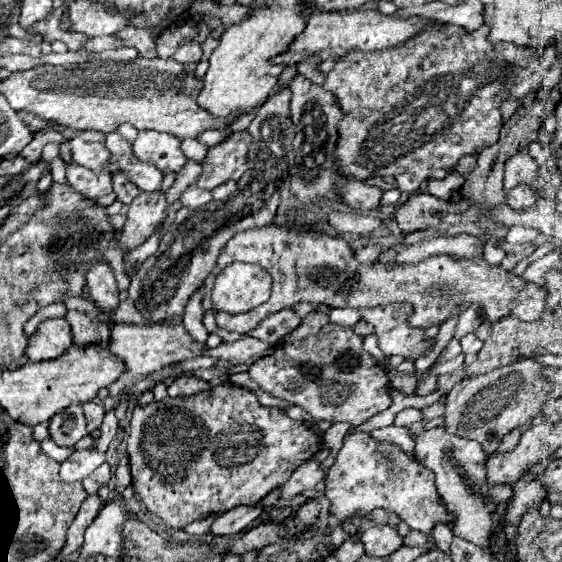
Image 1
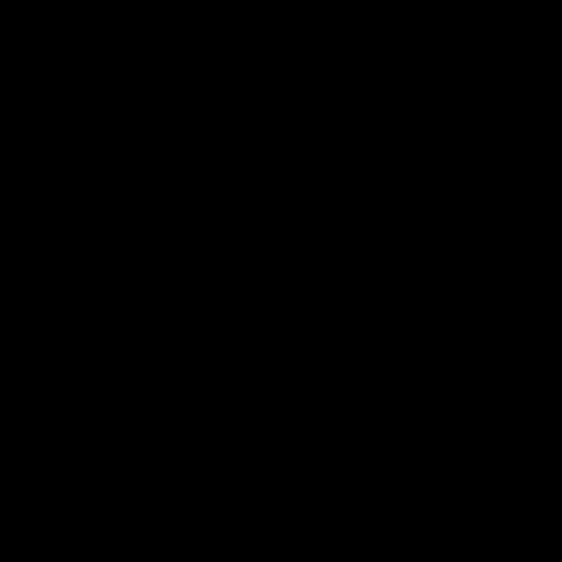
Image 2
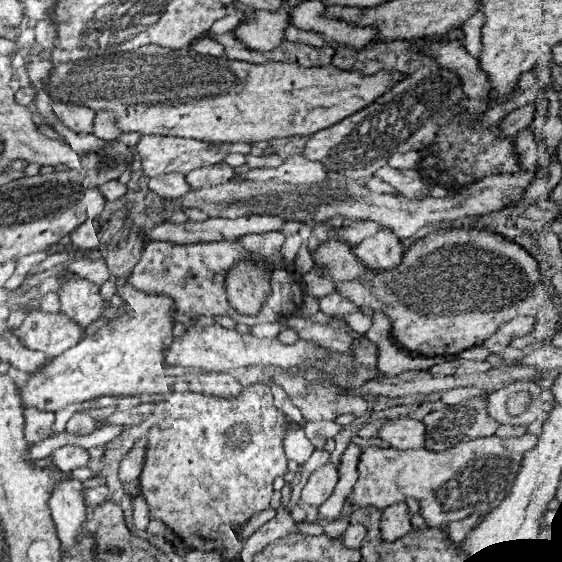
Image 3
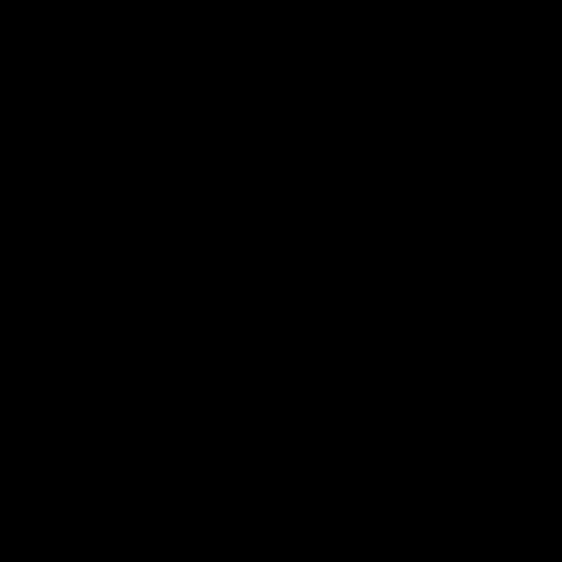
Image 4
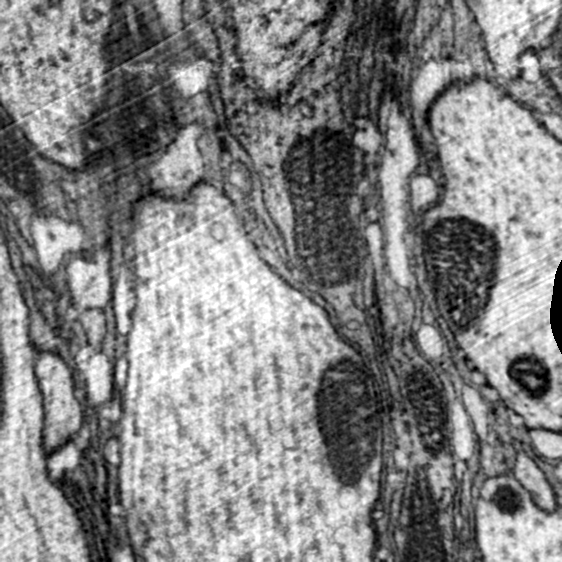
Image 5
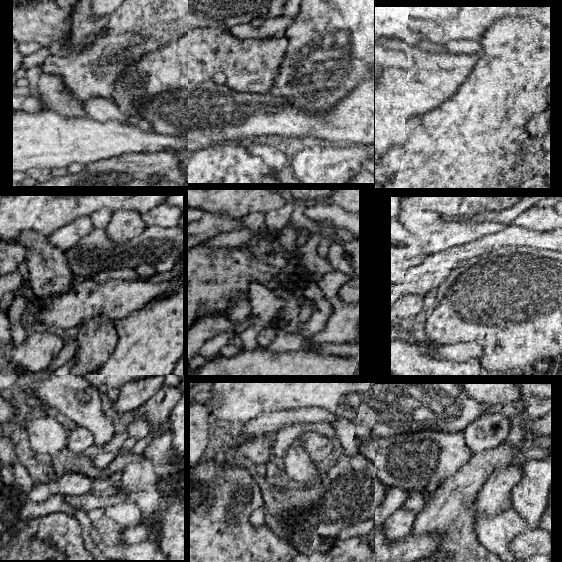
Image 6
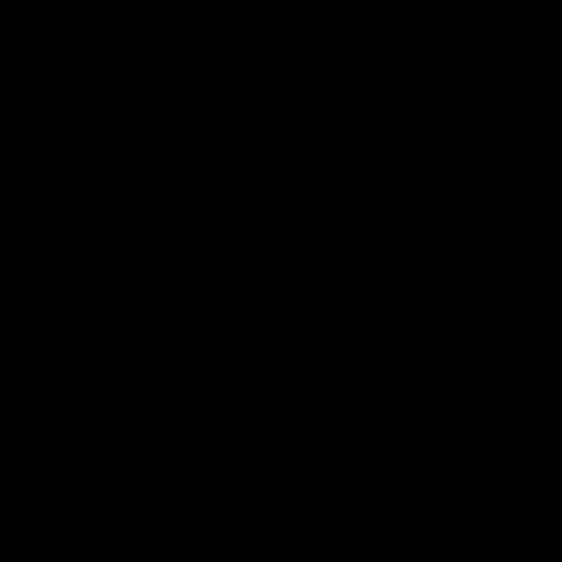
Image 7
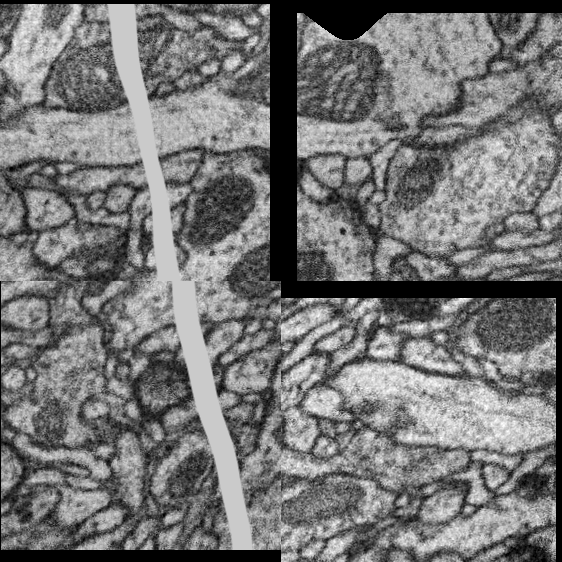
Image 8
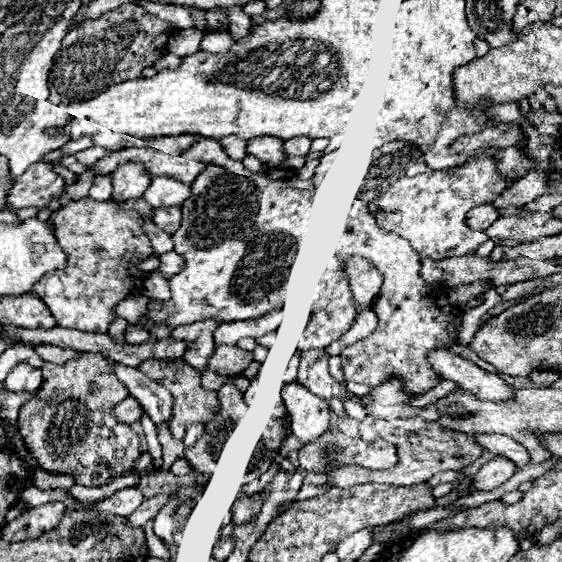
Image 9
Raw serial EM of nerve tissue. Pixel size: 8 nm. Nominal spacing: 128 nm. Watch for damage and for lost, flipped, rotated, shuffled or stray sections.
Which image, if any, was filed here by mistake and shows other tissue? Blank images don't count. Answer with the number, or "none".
5

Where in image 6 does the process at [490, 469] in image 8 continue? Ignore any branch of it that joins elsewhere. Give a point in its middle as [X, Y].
[495, 498]

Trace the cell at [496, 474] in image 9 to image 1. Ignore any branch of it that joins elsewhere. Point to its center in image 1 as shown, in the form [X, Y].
[382, 541]

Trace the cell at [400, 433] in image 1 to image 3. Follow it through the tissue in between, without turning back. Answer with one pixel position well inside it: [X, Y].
[318, 433]

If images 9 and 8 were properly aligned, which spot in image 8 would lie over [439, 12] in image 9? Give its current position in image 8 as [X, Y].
[459, 27]

